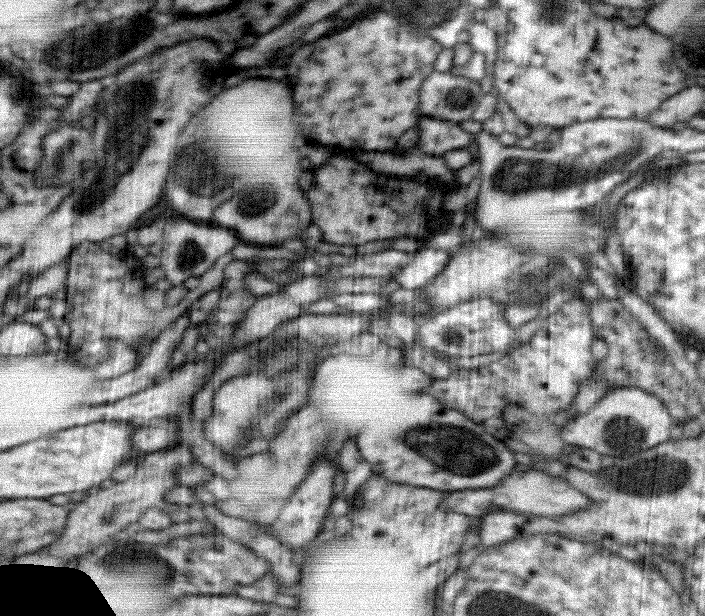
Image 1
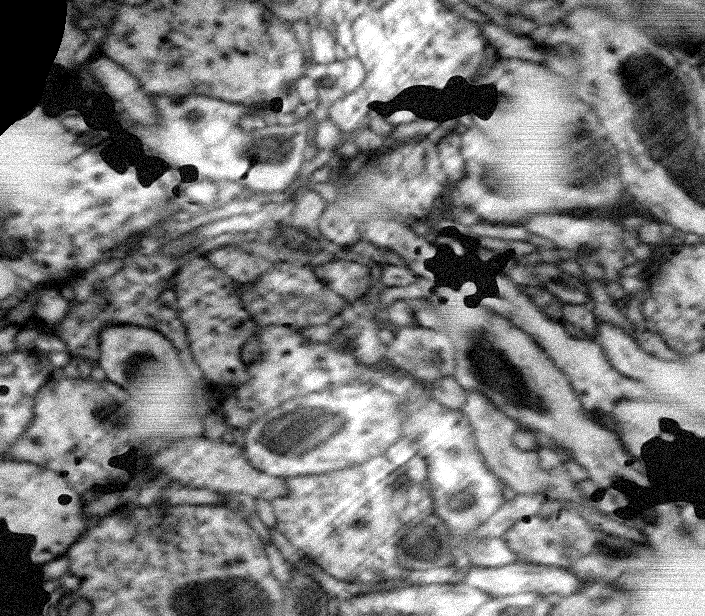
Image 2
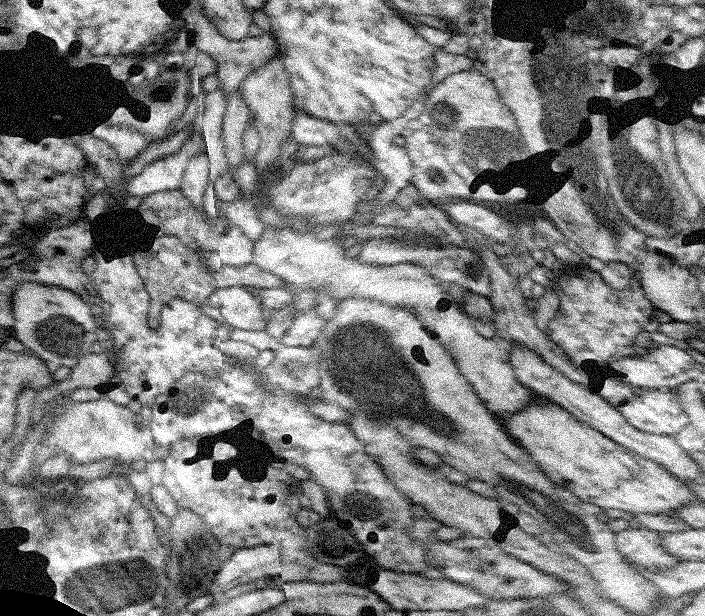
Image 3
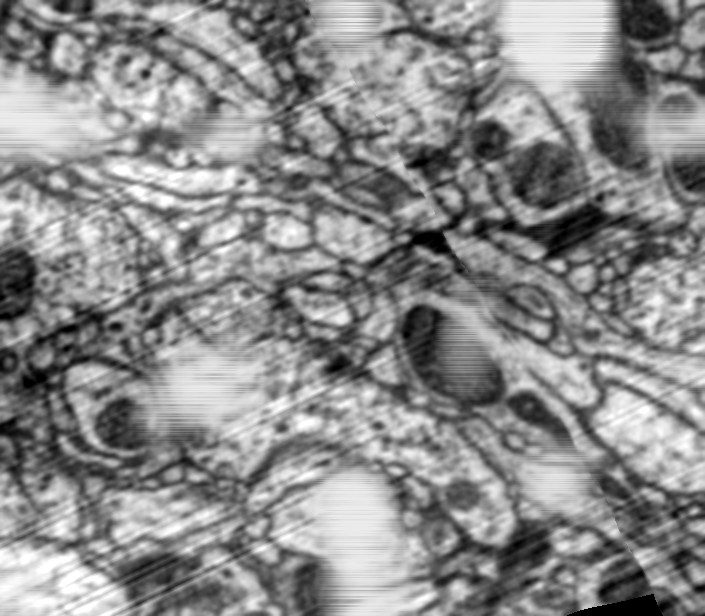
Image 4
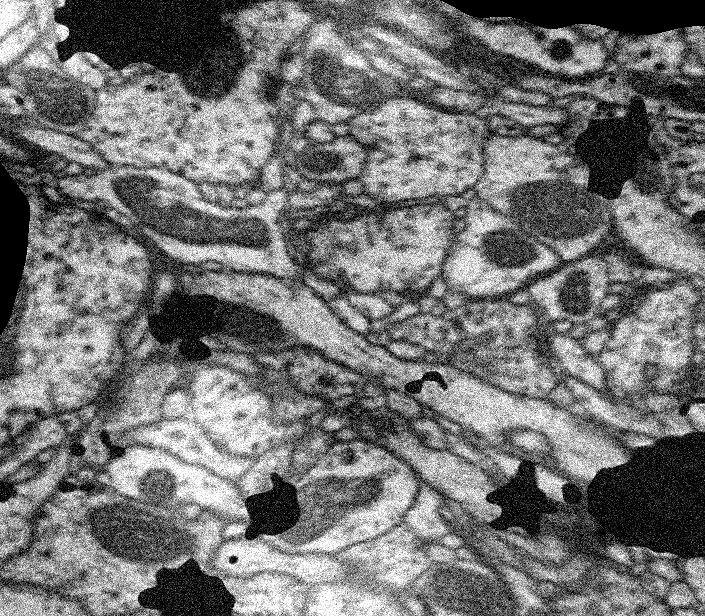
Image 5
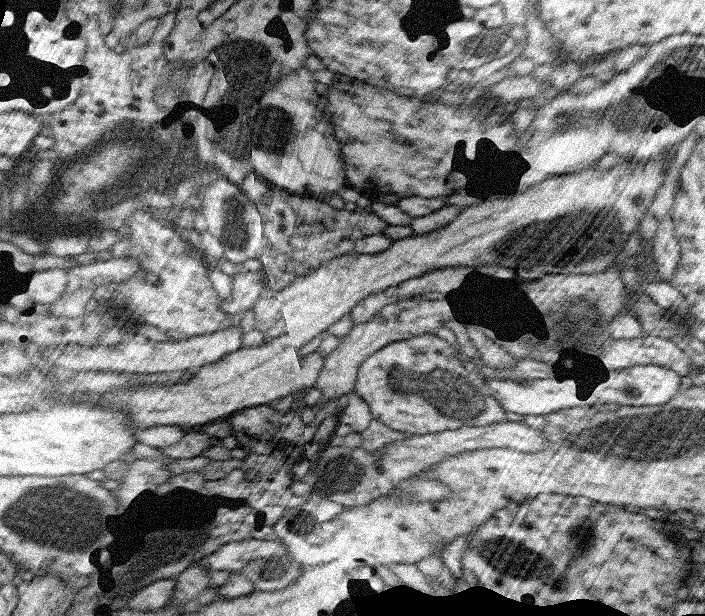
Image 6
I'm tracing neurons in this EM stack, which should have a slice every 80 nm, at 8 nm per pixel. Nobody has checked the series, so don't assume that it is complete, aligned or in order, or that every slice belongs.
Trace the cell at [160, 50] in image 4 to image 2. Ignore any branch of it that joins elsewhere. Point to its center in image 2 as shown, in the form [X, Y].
[330, 82]

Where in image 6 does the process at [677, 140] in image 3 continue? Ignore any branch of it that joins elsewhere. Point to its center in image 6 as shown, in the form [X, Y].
[10, 134]

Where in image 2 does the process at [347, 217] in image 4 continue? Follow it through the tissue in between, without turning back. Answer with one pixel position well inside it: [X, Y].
[598, 386]

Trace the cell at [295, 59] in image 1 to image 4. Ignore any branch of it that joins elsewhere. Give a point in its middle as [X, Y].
[394, 100]

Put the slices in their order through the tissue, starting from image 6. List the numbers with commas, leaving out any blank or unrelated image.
6, 5, 1, 2, 3, 4

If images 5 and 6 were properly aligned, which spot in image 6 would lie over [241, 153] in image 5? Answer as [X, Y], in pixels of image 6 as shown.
[582, 22]

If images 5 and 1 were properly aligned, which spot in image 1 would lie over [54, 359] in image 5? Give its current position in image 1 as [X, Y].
[704, 293]

